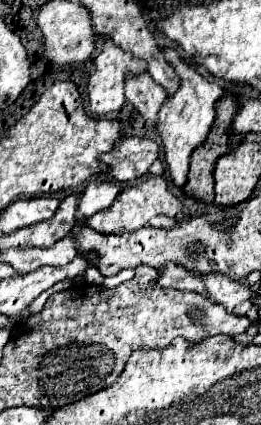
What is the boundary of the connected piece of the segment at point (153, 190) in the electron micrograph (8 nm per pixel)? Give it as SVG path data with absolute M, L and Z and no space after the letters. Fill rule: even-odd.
M149 177L127 187L109 209L99 211L97 215L91 215L89 219L85 219L85 225L103 235L123 235L145 227L149 219L155 215L175 217L181 209L183 209L183 203L175 195L171 195L171 191L167 189L167 181L163 177Z

